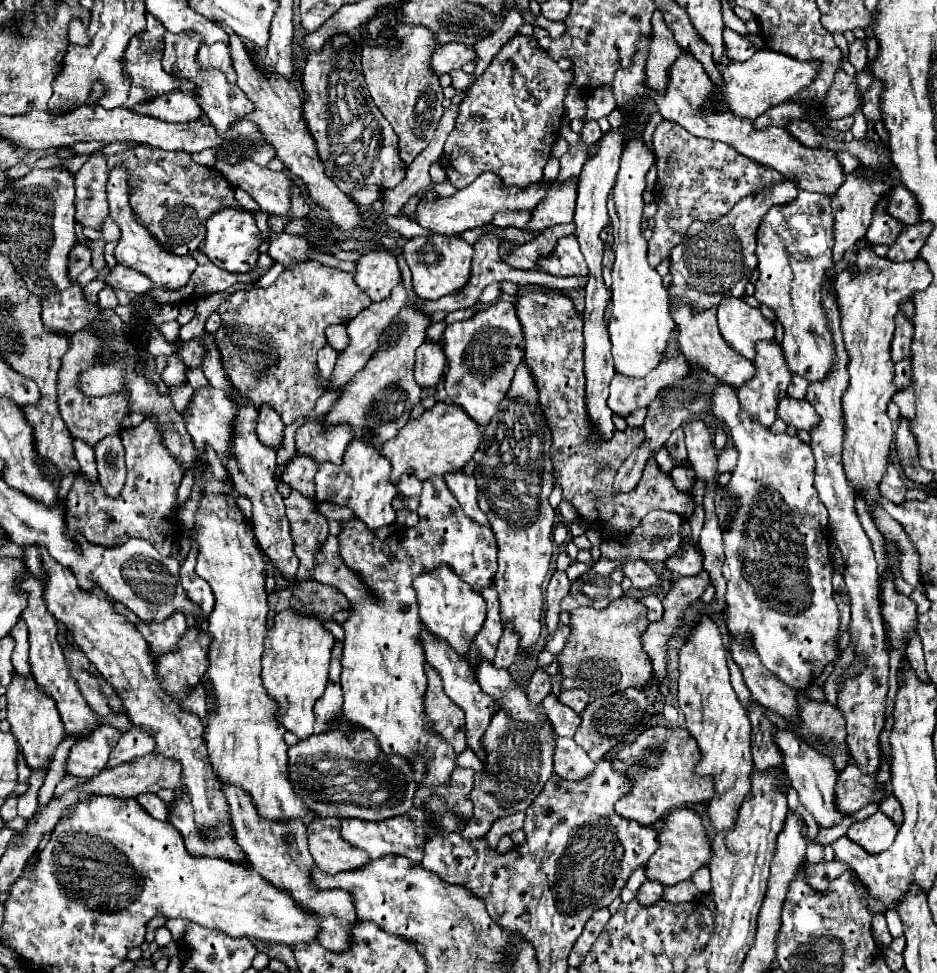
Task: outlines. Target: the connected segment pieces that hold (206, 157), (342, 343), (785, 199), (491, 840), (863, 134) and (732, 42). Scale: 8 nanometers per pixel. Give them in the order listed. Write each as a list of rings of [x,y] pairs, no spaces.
[[[209,148],[209,150],[203,150],[203,152],[197,152],[197,154],[191,154],[191,158],[199,164],[207,164],[207,166],[215,166],[215,148]]]
[[[341,324],[329,326],[329,328],[325,330],[325,336],[327,336],[327,344],[329,344],[333,350],[337,350],[337,352],[341,352],[341,350],[349,344],[349,336],[347,336],[347,332],[345,332],[345,326],[341,326]]]
[[[783,180],[783,182],[775,182],[769,188],[739,200],[723,218],[713,220],[713,222],[693,222],[683,238],[683,242],[679,246],[675,246],[671,250],[671,286],[669,286],[669,294],[681,296],[685,298],[695,310],[705,310],[711,308],[715,304],[719,304],[719,300],[727,298],[727,296],[743,296],[745,294],[745,286],[749,284],[749,278],[753,274],[753,270],[757,268],[757,256],[755,256],[755,242],[757,242],[757,228],[763,220],[763,216],[767,214],[769,208],[773,206],[781,206],[781,204],[789,204],[795,200],[799,192],[799,186],[793,180]]]
[[[517,812],[517,814],[513,814],[513,816],[507,816],[507,818],[497,820],[497,822],[491,826],[491,830],[485,834],[487,844],[489,844],[491,848],[495,848],[497,842],[499,842],[499,838],[501,838],[503,834],[510,835],[511,832],[523,828],[523,822],[525,822],[525,812]]]
[[[861,110],[855,112],[855,124],[851,128],[851,134],[855,140],[867,140],[867,120]]]
[[[729,28],[723,30],[723,46],[725,46],[723,56],[733,62],[745,62],[755,54],[755,48],[751,48],[751,44],[743,40],[743,36],[739,36],[737,32],[731,32]]]

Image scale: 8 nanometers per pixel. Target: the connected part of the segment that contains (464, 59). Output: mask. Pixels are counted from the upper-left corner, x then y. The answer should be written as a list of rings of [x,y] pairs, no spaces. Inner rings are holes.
[[[449,42],[445,46],[435,48],[435,54],[431,56],[431,70],[433,70],[433,74],[443,76],[473,60],[475,60],[475,52],[471,46]]]

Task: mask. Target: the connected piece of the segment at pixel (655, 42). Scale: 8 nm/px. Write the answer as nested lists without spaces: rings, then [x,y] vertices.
[[[655,10],[651,18],[652,36],[651,46],[647,52],[645,64],[645,86],[653,92],[661,94],[667,88],[667,74],[677,60],[681,46],[675,42],[673,32],[663,22],[660,10]]]

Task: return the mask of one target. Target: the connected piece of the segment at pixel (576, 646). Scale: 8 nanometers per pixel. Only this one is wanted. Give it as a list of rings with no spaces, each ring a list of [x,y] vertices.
[[[623,596],[619,600],[613,600],[605,610],[575,608],[569,614],[571,614],[571,622],[569,622],[571,634],[569,634],[565,648],[557,654],[559,674],[563,676],[561,686],[565,690],[581,688],[591,698],[599,698],[599,696],[611,696],[615,692],[615,688],[617,690],[625,690],[631,686],[641,688],[651,678],[651,660],[647,658],[647,654],[641,648],[641,636],[649,624],[647,610],[643,608],[643,604],[639,604],[637,600],[633,600],[629,596]]]

